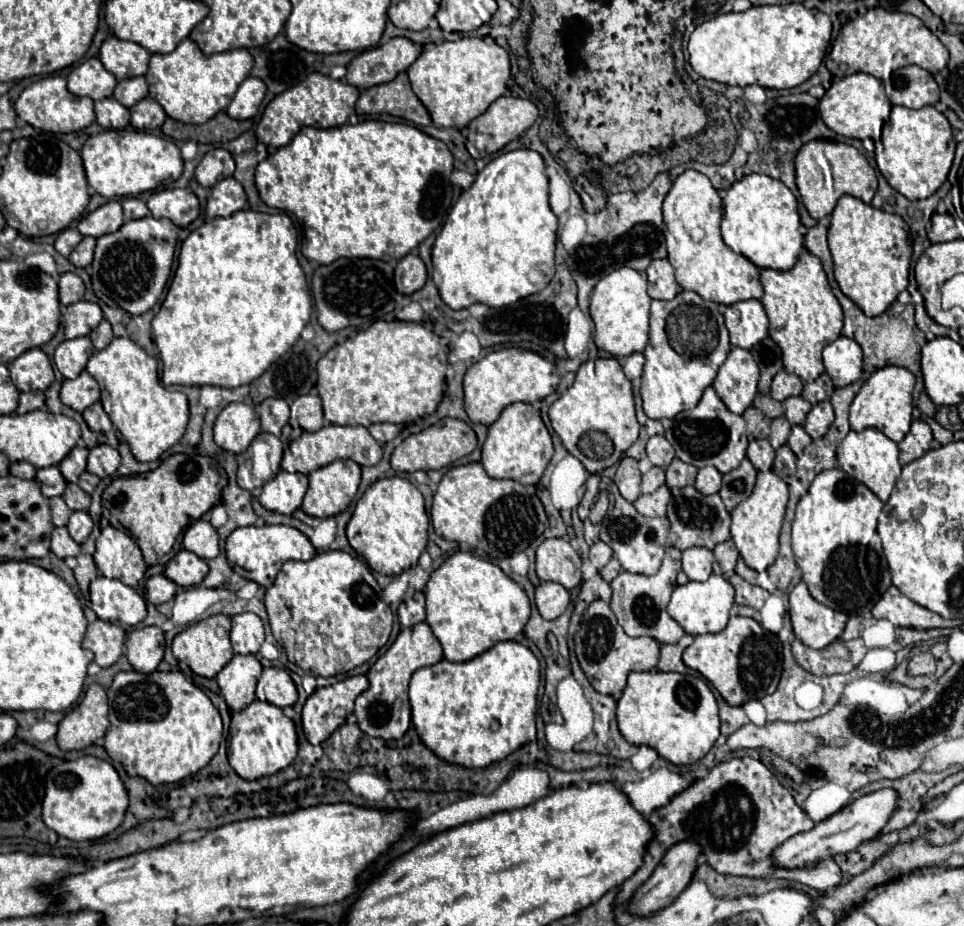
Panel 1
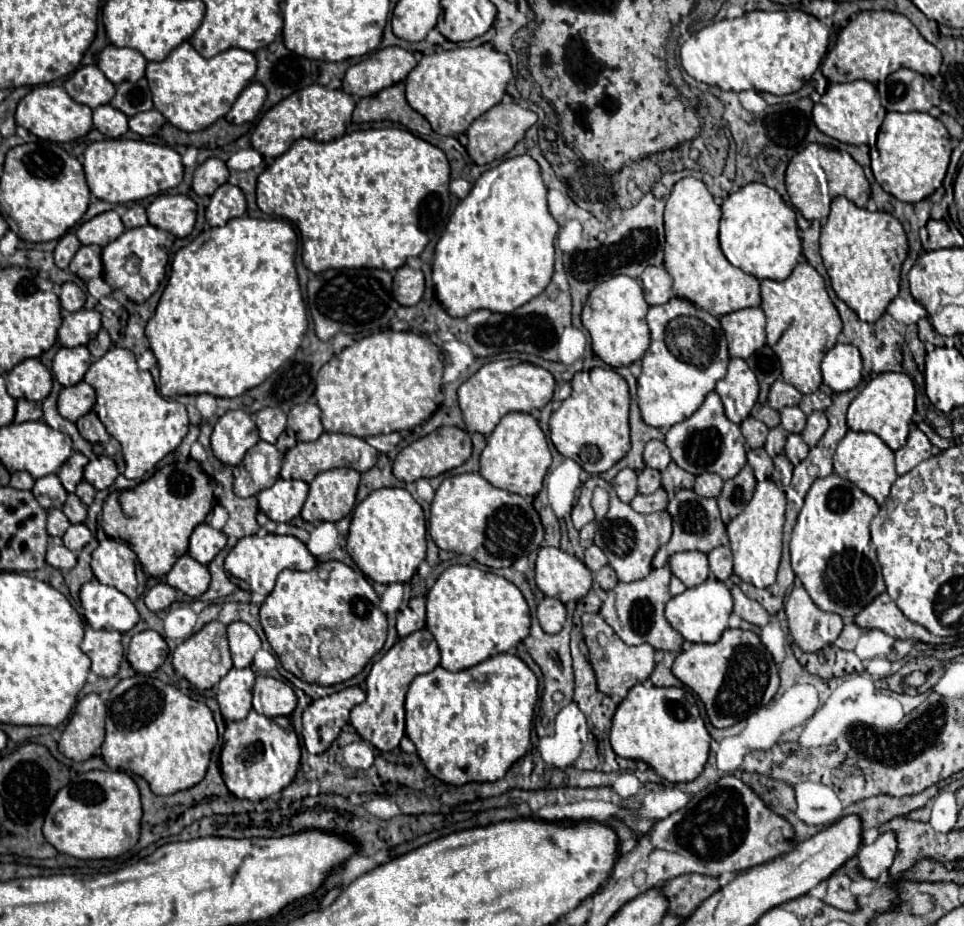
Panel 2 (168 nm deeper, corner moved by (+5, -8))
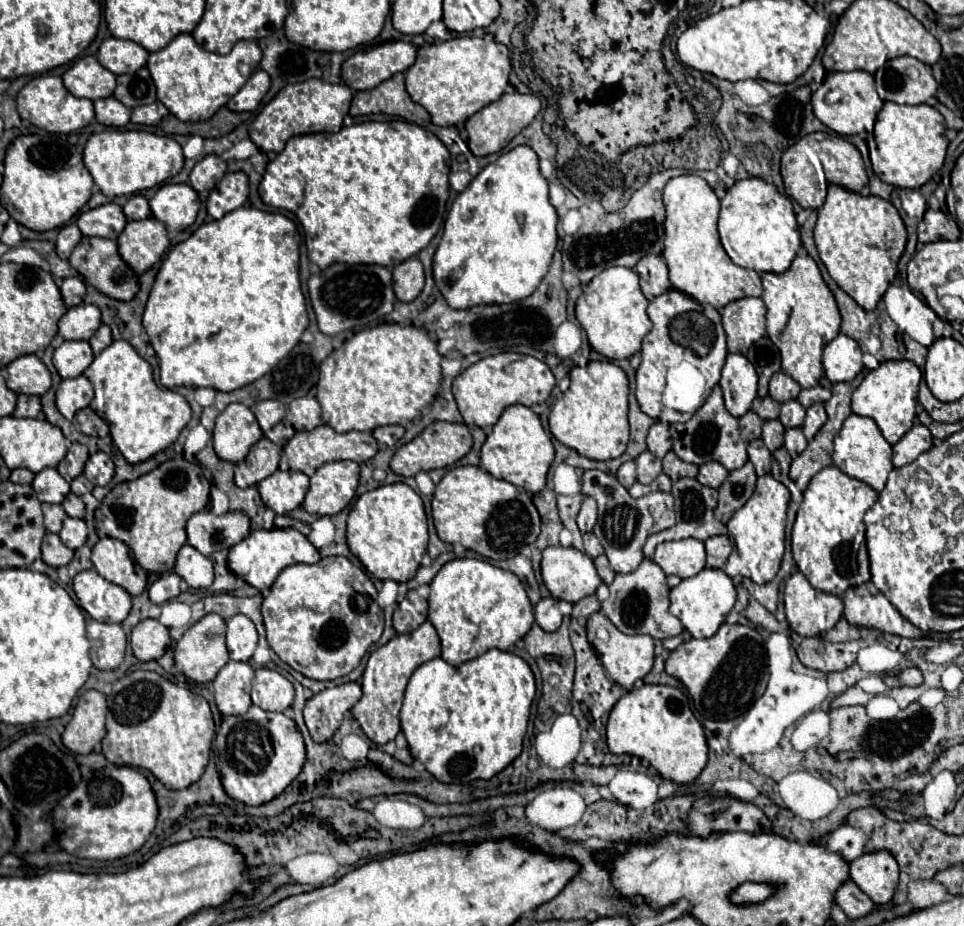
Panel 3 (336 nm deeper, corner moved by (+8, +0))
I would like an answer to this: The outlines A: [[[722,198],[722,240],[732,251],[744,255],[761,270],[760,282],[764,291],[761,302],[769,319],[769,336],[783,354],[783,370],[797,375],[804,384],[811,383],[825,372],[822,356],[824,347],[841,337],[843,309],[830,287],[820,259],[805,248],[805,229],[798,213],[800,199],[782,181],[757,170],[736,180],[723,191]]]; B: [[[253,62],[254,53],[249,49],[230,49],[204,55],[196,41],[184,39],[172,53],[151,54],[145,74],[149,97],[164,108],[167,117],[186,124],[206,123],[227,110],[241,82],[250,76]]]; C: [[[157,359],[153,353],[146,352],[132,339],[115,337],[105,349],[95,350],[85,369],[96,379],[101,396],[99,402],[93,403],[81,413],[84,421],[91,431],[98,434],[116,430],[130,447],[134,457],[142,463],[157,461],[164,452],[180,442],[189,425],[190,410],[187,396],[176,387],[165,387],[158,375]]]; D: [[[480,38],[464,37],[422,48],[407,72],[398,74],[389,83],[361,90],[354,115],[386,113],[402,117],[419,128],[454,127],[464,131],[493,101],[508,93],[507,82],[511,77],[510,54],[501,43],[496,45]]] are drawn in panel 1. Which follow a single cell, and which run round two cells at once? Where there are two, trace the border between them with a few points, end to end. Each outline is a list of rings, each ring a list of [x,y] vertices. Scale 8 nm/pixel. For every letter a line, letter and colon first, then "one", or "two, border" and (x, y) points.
A: two, border (804, 247), (799, 252), (796, 262), (787, 270), (776, 270), (774, 268), (760, 269)
B: one
C: two, border (99, 401), (107, 415), (114, 429)
D: two, border (407, 72), (410, 86), (427, 111), (433, 125)

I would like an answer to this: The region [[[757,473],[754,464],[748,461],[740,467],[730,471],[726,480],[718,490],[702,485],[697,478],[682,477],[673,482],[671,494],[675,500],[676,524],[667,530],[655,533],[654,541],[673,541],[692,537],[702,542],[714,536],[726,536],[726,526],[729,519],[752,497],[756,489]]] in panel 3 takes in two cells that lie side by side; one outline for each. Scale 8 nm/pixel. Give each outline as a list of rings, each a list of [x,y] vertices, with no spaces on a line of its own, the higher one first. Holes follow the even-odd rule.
[[[751,461],[745,463],[740,469],[730,471],[726,480],[718,488],[715,519],[722,524],[728,523],[732,515],[752,497],[756,484],[757,473]]]
[[[682,477],[673,482],[671,494],[675,500],[676,524],[667,530],[655,533],[654,541],[673,541],[692,537],[702,542],[714,536],[726,536],[726,526],[715,519],[715,508],[717,506],[718,490],[713,487],[702,485],[697,478]]]

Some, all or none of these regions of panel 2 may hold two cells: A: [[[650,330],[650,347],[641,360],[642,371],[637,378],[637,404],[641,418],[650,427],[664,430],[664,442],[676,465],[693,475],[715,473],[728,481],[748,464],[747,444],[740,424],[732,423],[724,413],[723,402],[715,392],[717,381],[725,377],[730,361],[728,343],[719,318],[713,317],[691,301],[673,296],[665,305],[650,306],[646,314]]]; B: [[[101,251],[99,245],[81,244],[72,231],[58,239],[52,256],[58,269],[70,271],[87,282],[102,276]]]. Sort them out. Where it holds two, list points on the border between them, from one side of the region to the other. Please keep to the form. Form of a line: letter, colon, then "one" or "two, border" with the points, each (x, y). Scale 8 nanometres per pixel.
A: two, border (713, 390), (705, 396), (700, 405), (689, 416), (675, 422), (665, 431)
B: two, border (81, 244), (70, 259), (67, 267), (68, 270)

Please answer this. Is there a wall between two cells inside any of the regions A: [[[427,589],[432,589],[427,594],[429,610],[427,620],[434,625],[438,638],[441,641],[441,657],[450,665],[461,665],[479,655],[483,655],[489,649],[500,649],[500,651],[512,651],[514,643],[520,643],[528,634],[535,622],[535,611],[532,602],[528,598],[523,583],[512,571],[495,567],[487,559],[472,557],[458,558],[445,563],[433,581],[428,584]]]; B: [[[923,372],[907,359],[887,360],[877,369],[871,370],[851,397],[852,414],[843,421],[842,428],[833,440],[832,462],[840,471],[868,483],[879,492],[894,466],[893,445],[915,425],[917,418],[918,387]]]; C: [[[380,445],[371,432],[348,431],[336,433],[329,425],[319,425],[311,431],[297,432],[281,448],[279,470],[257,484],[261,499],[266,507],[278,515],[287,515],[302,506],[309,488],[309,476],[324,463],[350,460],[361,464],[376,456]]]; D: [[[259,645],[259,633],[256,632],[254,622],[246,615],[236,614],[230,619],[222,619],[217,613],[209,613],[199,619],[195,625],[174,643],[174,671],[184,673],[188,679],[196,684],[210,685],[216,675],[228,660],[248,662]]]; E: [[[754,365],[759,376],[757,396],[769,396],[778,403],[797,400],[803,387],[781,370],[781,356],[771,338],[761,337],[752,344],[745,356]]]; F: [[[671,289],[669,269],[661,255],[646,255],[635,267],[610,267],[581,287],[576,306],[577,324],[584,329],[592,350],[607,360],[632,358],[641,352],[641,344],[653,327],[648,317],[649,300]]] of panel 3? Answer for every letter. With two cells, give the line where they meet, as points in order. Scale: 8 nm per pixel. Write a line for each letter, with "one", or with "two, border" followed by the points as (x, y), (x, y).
A: one
B: two, border (852, 413), (869, 416), (875, 422), (881, 434), (892, 445)
C: two, border (279, 470), (300, 470), (308, 476)
D: two, border (226, 620), (225, 646), (229, 659)
E: two, border (781, 370), (778, 370), (768, 382), (769, 395)
F: two, border (633, 268), (638, 278), (640, 291), (649, 299)

